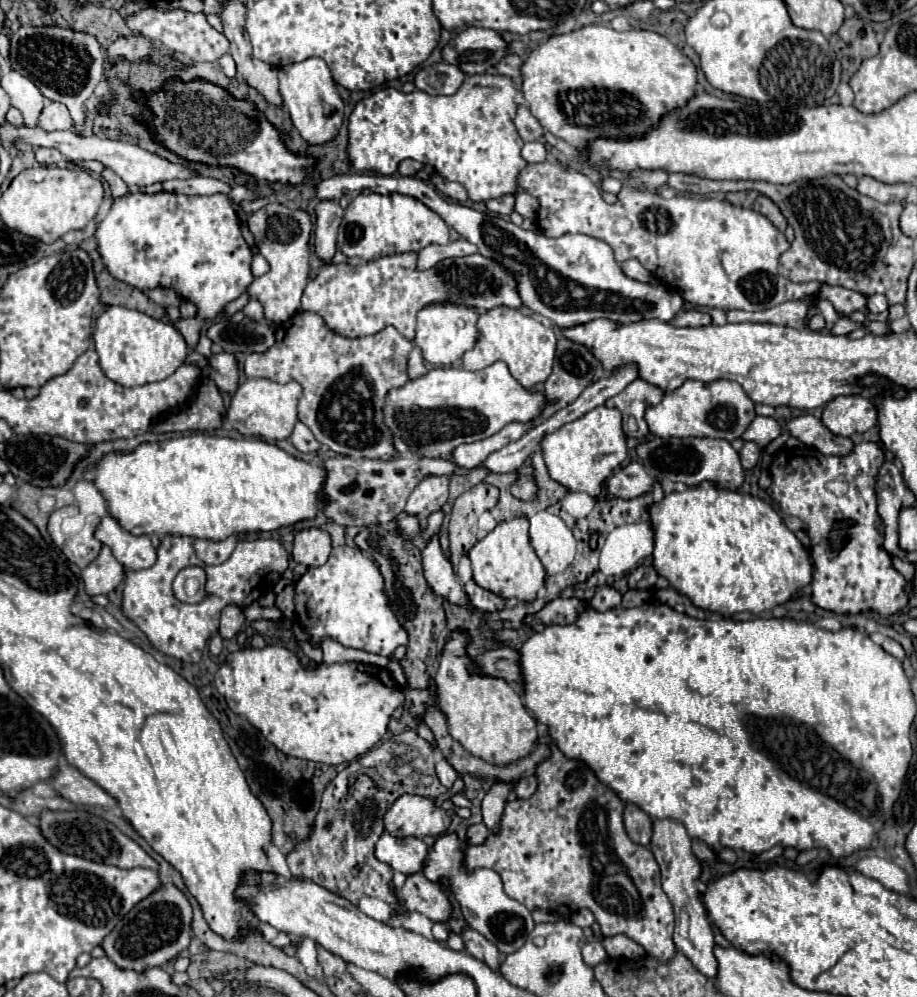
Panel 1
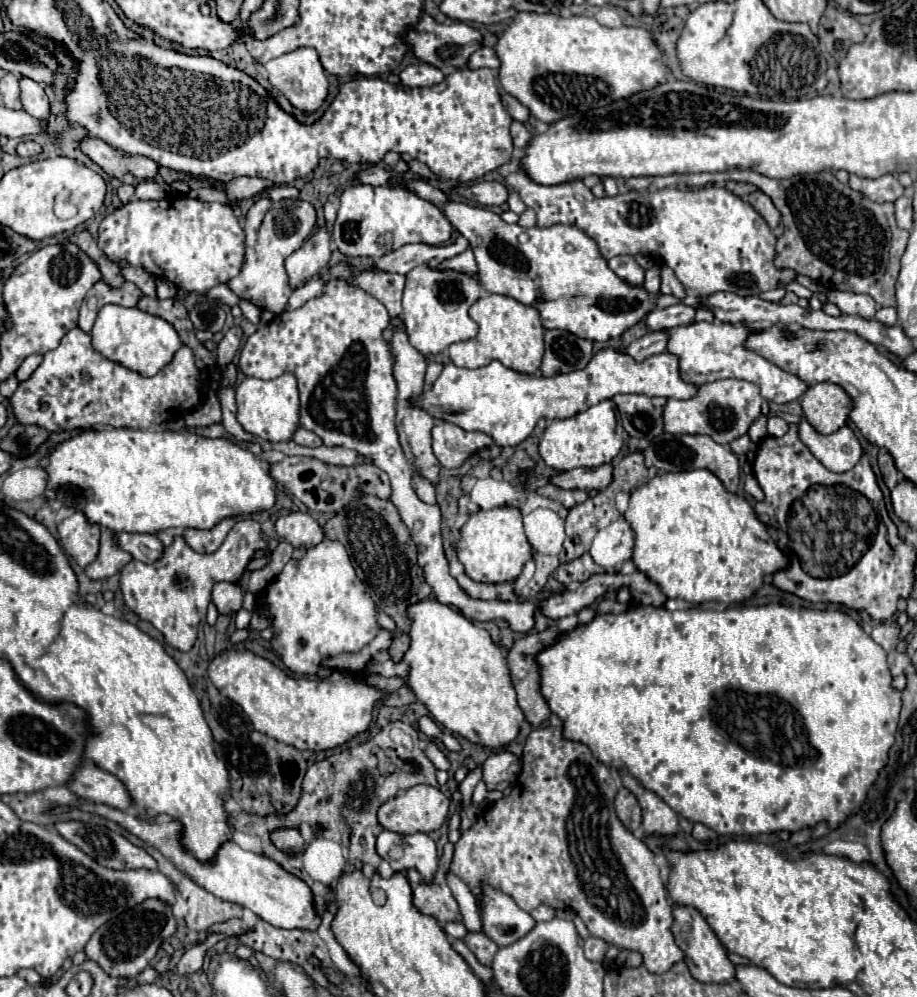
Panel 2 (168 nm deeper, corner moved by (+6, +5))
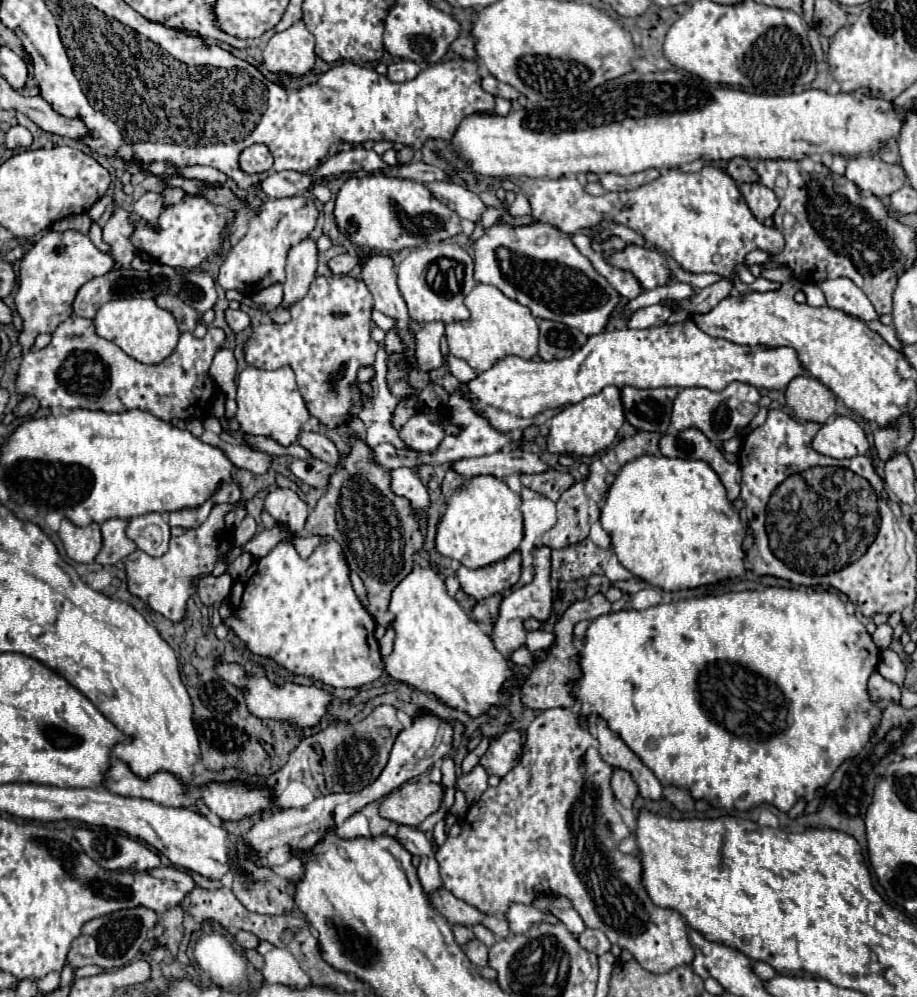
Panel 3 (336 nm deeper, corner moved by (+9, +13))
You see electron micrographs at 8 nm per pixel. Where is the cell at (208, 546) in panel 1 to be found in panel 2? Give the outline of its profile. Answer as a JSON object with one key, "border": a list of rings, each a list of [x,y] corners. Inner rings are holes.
{"border":[[[224,519],[210,531],[200,531],[200,529],[186,529],[184,531],[184,541],[196,551],[196,553],[212,553],[224,543],[228,531],[234,527],[236,519]]]}

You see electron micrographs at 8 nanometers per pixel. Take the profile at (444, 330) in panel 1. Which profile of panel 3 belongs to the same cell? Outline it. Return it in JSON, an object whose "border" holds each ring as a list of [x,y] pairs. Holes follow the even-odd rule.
{"border":[[[435,243],[413,249],[397,267],[397,287],[407,303],[409,317],[415,321],[451,321],[467,319],[469,311],[463,303],[465,295],[477,285],[473,279],[473,259],[469,251],[457,243]]]}

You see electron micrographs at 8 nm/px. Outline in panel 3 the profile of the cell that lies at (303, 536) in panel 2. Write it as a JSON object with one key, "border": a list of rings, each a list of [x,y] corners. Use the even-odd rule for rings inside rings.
{"border":[[[273,489],[265,497],[265,509],[279,523],[287,525],[293,533],[299,533],[307,519],[307,505],[291,489]]]}

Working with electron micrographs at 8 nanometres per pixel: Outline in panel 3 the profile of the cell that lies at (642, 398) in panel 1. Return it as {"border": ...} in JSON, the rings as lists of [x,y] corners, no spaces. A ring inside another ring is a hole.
{"border":[[[623,387],[621,399],[627,421],[639,431],[667,431],[671,425],[673,399],[677,397],[679,391],[681,391],[679,387],[663,389]]]}

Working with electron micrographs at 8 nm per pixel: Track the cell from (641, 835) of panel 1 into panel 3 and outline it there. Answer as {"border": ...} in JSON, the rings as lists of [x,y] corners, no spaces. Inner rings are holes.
{"border":[[[613,769],[613,779],[611,779],[611,789],[615,793],[615,797],[621,801],[623,807],[631,809],[633,801],[639,793],[637,783],[633,783],[633,777],[629,775],[629,771],[625,769]]]}

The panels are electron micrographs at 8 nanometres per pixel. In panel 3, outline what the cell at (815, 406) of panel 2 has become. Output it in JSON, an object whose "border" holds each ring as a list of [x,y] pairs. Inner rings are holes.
{"border":[[[799,375],[787,385],[785,401],[801,421],[825,423],[835,413],[835,395],[809,375]]]}

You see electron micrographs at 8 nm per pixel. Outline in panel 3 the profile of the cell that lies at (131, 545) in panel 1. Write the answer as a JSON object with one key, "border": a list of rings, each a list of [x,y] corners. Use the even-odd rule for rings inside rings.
{"border":[[[145,513],[129,521],[127,535],[141,551],[149,555],[163,555],[167,553],[171,527],[159,513]]]}

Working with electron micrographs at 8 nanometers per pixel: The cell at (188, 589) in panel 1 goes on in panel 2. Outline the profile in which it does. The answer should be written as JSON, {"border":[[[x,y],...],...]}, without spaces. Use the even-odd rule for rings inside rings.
{"border":[[[214,583],[212,603],[220,615],[234,615],[242,607],[242,589],[236,583]]]}

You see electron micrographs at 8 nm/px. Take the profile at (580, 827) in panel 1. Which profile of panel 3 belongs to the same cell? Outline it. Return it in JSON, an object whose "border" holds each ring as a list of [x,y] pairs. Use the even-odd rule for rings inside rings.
{"border":[[[545,709],[527,729],[519,763],[501,777],[497,787],[487,787],[461,821],[461,833],[447,837],[437,849],[443,887],[483,913],[503,917],[513,903],[531,905],[535,897],[553,893],[569,897],[587,927],[599,929],[613,945],[631,951],[643,969],[667,973],[679,965],[693,963],[689,931],[681,915],[673,909],[653,905],[641,885],[641,863],[633,855],[619,851],[623,837],[631,835],[621,815],[613,807],[609,787],[613,769],[601,759],[599,743],[589,731],[587,719],[573,709]]]}

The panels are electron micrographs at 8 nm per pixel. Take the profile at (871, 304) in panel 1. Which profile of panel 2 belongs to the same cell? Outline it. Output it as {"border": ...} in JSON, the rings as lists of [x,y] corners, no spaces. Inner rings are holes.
{"border":[[[830,289],[828,293],[828,301],[838,305],[838,309],[842,313],[848,315],[860,315],[864,319],[872,319],[876,313],[876,303],[870,295],[858,295],[858,293],[846,293],[846,291],[834,291]]]}

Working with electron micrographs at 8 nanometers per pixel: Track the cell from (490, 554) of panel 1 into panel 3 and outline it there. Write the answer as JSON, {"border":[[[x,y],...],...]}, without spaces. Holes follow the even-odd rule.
{"border":[[[477,475],[447,497],[447,509],[437,525],[435,549],[469,569],[491,565],[511,555],[523,539],[521,497],[493,475]]]}

